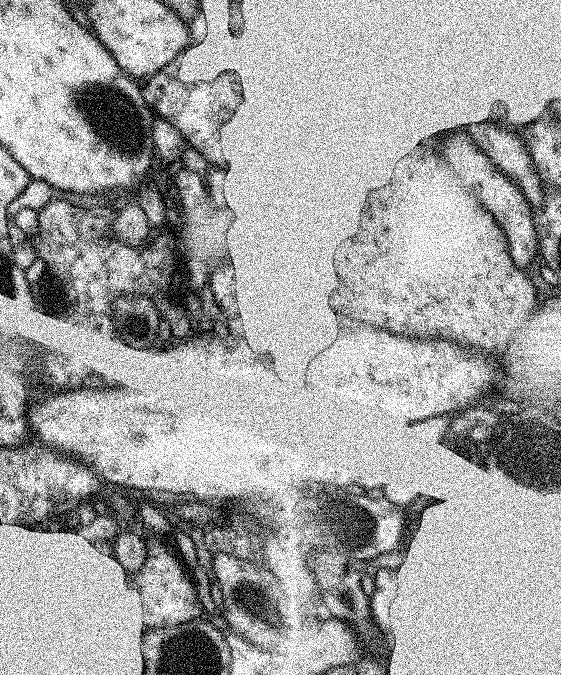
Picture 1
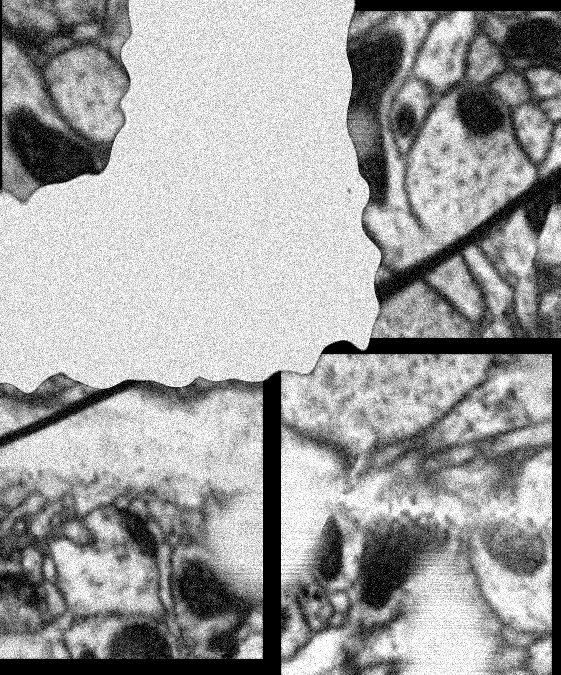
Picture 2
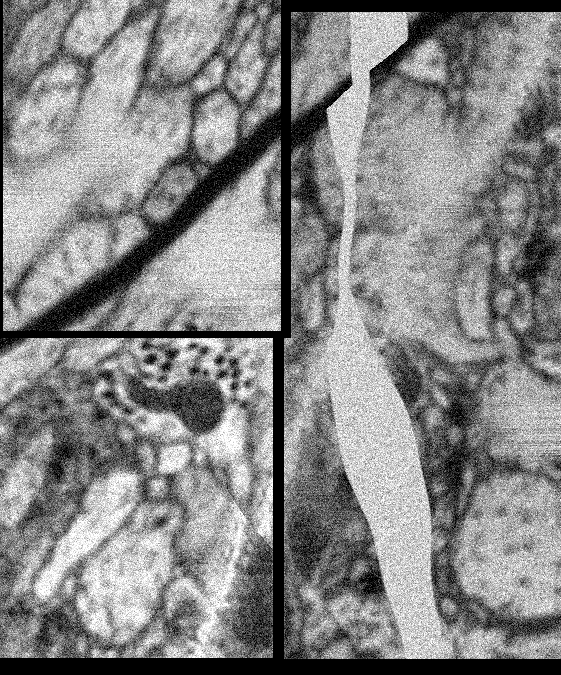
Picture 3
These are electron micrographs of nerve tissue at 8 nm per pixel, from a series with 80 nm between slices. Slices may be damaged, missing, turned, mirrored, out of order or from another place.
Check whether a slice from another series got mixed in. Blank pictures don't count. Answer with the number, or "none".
3

